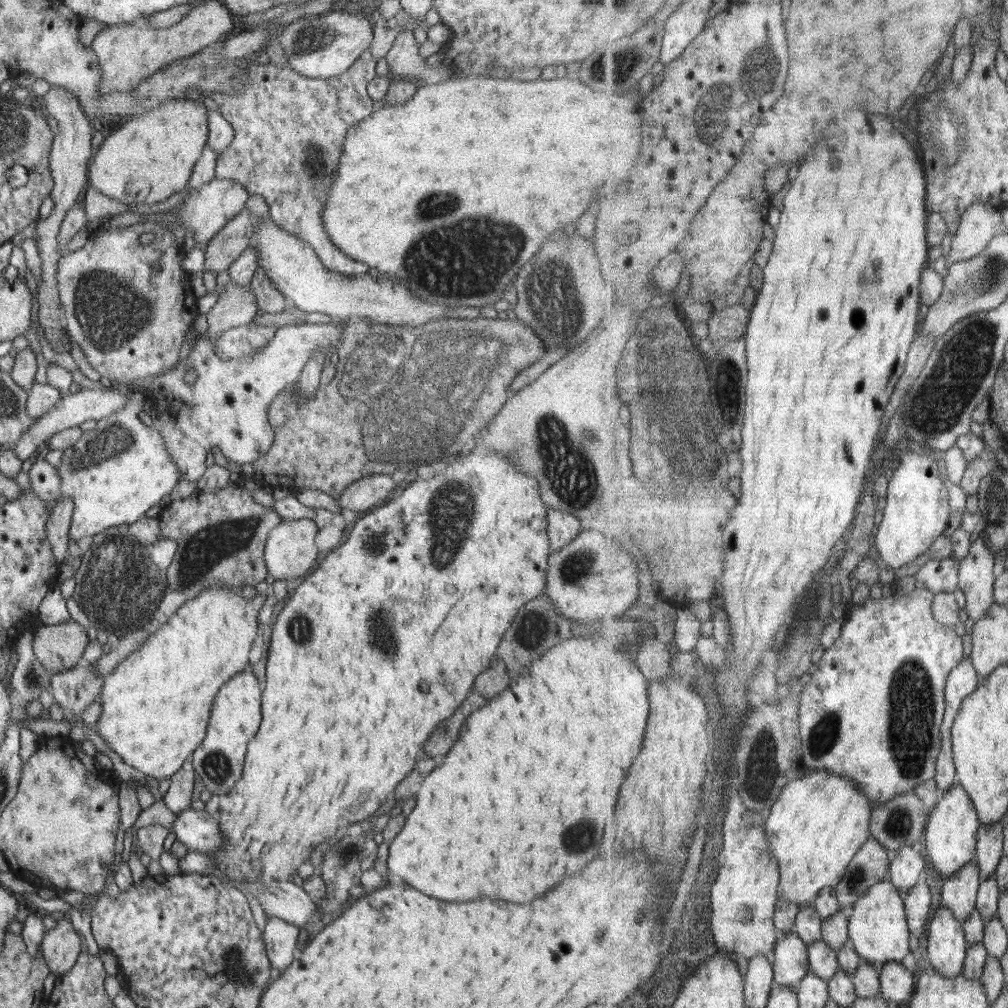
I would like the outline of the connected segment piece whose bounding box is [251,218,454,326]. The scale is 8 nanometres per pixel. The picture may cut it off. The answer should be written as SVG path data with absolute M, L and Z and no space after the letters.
M256 219L254 224L254 235L252 235L252 244L258 250L258 264L260 268L266 270L266 274L270 276L270 280L283 294L287 301L294 303L296 308L304 312L317 312L324 314L331 319L351 319L355 320L362 317L371 318L375 324L388 324L389 326L421 326L424 322L432 322L433 320L447 320L449 310L454 309L452 306L436 305L432 302L426 302L418 296L411 294L409 284L406 282L392 279L391 277L381 275L379 278L372 277L369 273L363 276L352 276L344 278L338 272L330 270L322 264L315 250L310 244L280 229L271 219Z

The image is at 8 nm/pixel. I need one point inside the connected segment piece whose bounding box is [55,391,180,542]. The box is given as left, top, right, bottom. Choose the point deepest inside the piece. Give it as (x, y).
(117, 470)

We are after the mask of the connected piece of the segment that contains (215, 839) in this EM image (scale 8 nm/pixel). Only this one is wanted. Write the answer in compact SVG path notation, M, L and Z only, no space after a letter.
M190 806L184 812L176 814L171 832L188 850L197 850L209 857L220 852L220 848L224 846L218 818L204 809L195 810Z

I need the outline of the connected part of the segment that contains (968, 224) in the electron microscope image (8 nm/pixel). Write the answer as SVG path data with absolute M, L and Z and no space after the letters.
M974 202L966 211L962 224L955 234L947 257L947 267L956 262L976 258L988 250L990 243L1005 230L1003 207L990 202Z

